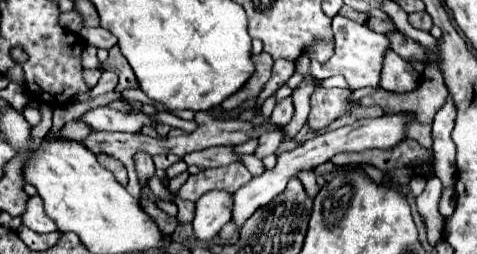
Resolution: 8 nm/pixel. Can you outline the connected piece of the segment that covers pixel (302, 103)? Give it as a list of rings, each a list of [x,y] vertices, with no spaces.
[[[306,80],[294,90],[294,94],[292,94],[292,98],[294,98],[294,118],[284,128],[288,138],[294,138],[296,132],[306,124],[306,118],[308,118],[308,112],[310,112],[310,94],[312,92],[314,92],[314,86],[308,84]]]

